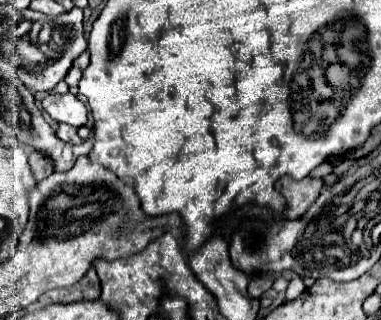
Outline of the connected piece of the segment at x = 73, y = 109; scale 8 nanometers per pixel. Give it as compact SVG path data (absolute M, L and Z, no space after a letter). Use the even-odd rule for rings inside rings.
M51 94L43 98L43 110L53 120L75 128L87 124L87 106L73 94Z

